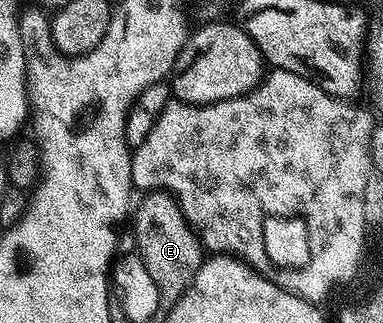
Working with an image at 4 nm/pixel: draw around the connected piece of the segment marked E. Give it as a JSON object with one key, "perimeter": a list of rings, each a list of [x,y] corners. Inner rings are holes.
{"perimeter":[[[150,191],[145,194],[146,197],[142,202],[137,202],[136,208],[132,213],[132,221],[134,217],[134,241],[138,246],[136,246],[136,252],[140,259],[143,260],[144,266],[148,269],[148,274],[152,275],[153,282],[156,283],[156,288],[159,291],[159,299],[163,306],[169,307],[175,305],[178,300],[186,294],[186,290],[190,288],[194,283],[194,276],[196,275],[196,271],[199,267],[202,266],[202,262],[204,260],[204,246],[198,236],[197,233],[194,232],[194,228],[190,226],[190,222],[186,220],[186,216],[184,215],[184,211],[178,205],[178,198],[174,196],[172,193],[168,193],[165,191]]]}

